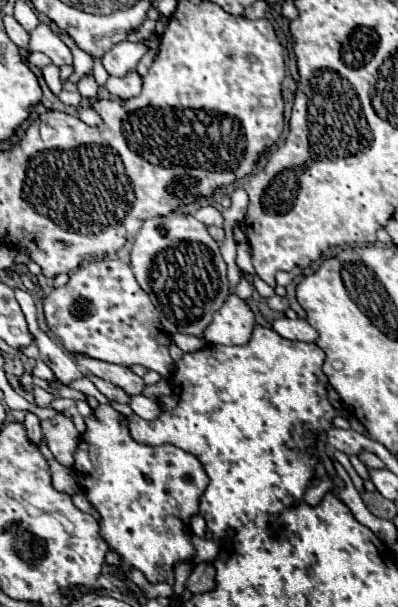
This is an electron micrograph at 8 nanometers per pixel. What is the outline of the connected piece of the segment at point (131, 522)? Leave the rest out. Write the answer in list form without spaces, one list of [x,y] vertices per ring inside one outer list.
[[[98,405],[92,413],[84,419],[86,431],[80,435],[78,449],[74,453],[74,475],[84,491],[88,503],[100,515],[100,535],[108,543],[108,547],[118,553],[120,565],[114,567],[120,579],[130,575],[130,569],[138,569],[150,583],[170,583],[174,585],[174,565],[180,561],[194,559],[194,545],[192,545],[192,531],[190,519],[198,515],[200,497],[208,487],[208,475],[200,461],[176,445],[140,445],[132,439],[128,429],[128,417],[118,413],[110,405]]]

